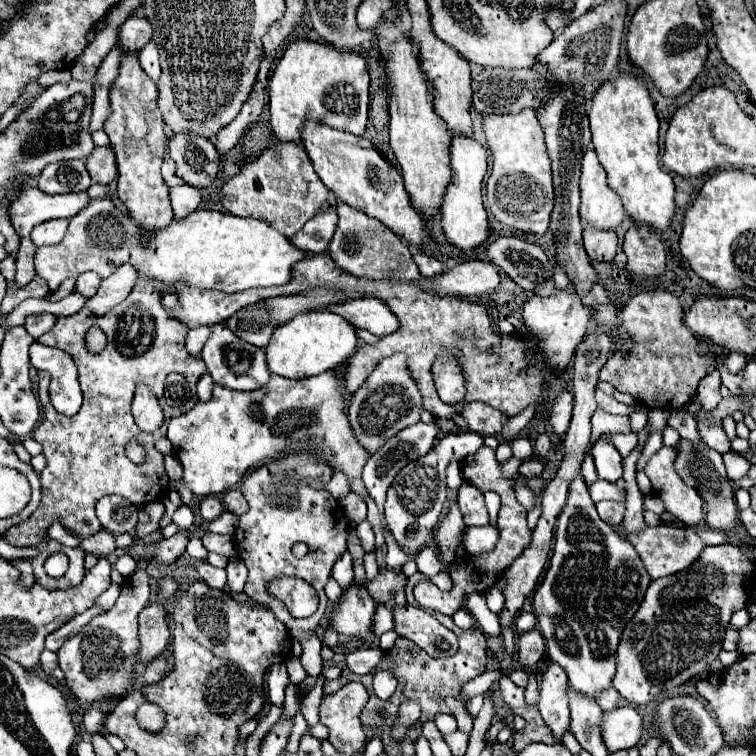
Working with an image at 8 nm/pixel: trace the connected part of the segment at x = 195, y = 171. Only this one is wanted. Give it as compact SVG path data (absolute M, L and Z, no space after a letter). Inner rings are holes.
M171 134L169 156L177 164L177 176L195 188L207 188L217 176L219 156L211 140L201 136Z

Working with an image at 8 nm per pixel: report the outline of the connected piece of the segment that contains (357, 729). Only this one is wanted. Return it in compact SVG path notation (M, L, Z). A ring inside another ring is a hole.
M349 682L335 694L322 697L319 722L329 728L329 742L345 754L361 754L365 750L367 736L359 714L367 698L367 690L357 682Z

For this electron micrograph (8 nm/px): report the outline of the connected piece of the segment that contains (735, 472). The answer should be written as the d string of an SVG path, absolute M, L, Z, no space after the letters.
M733 450L723 454L723 462L725 462L725 468L727 468L727 476L729 480L741 480L747 476L749 468L751 468L751 462L741 456L741 454L735 454Z

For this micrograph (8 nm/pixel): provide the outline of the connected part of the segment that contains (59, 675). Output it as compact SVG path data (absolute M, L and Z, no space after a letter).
M43 650L43 654L41 654L41 668L43 668L49 676L53 676L53 678L57 678L57 680L63 680L63 670L59 668L59 660L57 660L57 654L55 654L55 652Z

